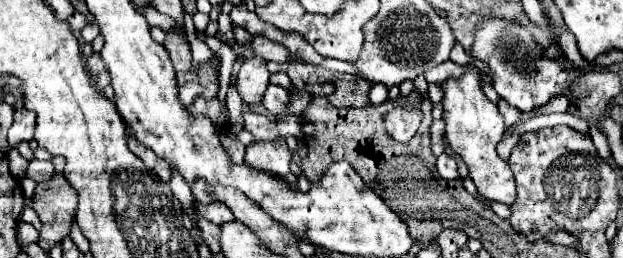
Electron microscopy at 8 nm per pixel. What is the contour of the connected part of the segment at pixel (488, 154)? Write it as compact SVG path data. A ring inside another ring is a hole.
M469 64L469 72L463 74L459 82L445 82L445 98L443 98L443 110L445 110L445 134L447 142L453 148L455 154L459 154L465 164L469 166L469 176L477 186L477 192L495 202L503 202L511 206L515 202L515 180L509 164L499 158L495 146L505 134L505 122L501 112L497 110L495 104L481 92L481 82L479 82L479 70Z

